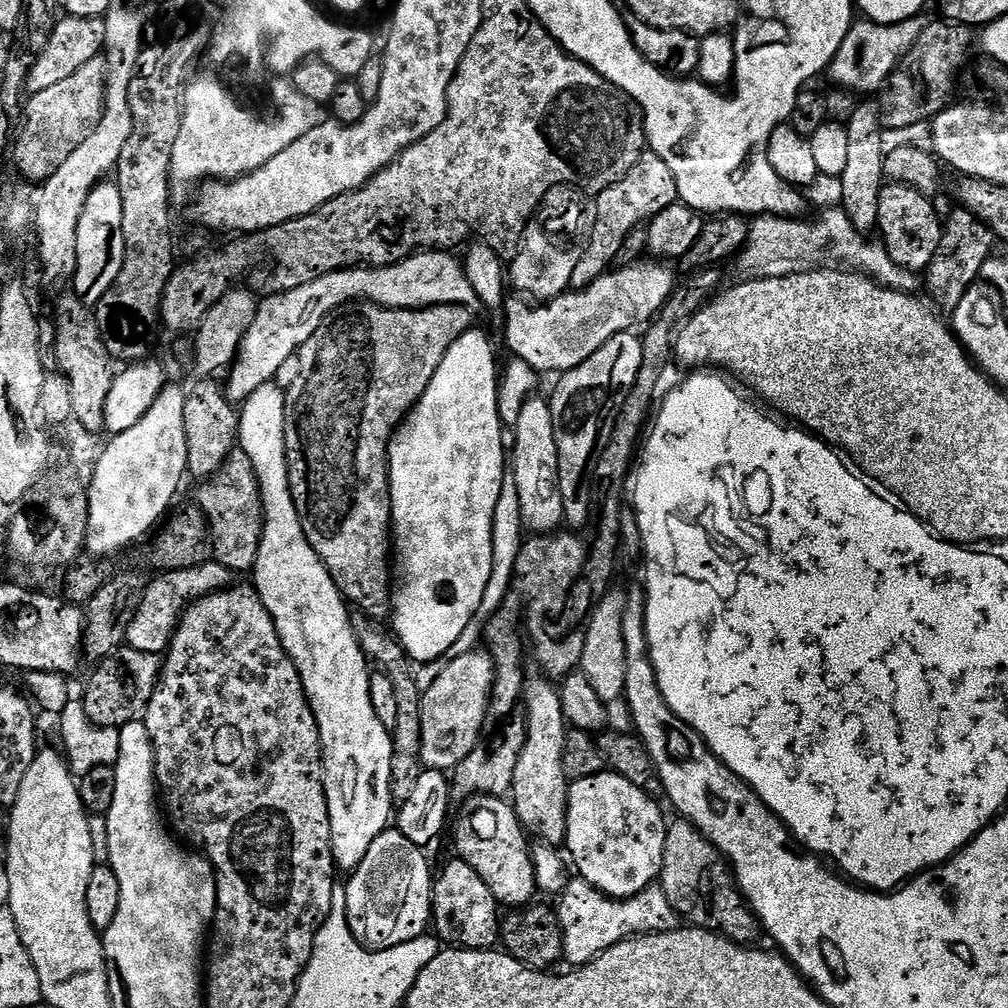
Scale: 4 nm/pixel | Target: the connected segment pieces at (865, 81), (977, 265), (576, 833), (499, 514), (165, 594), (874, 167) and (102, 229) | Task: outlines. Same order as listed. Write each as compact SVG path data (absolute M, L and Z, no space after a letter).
M912 16L897 24L876 24L867 18L853 23L846 34L838 54L828 65L827 75L832 75L836 84L849 88L852 92L879 93L892 79L892 71L900 64L900 59L918 42L925 21L920 16Z
M956 206L946 221L941 231L938 250L935 251L931 264L924 274L926 290L936 296L937 304L952 313L958 308L959 302L966 294L966 290L980 278L981 268L993 253L996 239L991 228L981 222L973 212L963 206Z
M611 770L571 781L566 810L566 849L572 855L575 875L614 900L625 900L653 887L660 879L668 833L668 824L656 803L648 793L634 786L634 782L626 782L626 778Z
M506 490L502 494L498 494L498 506L494 510L494 526L492 527L492 569L490 570L490 582L486 582L486 594L482 594L482 602L478 606L475 616L472 617L472 621L466 626L466 630L462 630L458 642L454 642L454 646L450 646L448 651L449 657L461 656L473 651L479 645L476 644L479 640L481 643L488 621L501 608L505 607L507 600L504 599L507 598L508 592L510 596L510 589L514 584L516 559L520 553L522 537L525 535L525 532L526 529L522 522L522 510L518 506L518 494L516 491Z
M215 562L199 564L186 570L162 572L155 578L148 581L148 589L144 591L142 602L128 627L126 641L127 647L155 656L167 653L168 646L172 643L172 636L180 624L180 617L189 604L217 590L229 587L234 580L233 573L229 572L226 566Z
M875 103L860 104L846 119L848 129L847 146L848 159L846 170L842 170L840 180L842 184L841 205L844 213L854 222L860 232L871 233L878 225L878 198L886 186L884 174L884 154L882 138L885 129L880 122L880 110Z
M101 182L90 194L78 222L78 262L74 288L77 293L99 294L110 290L118 270L122 270L124 235L122 234L122 197L115 183Z

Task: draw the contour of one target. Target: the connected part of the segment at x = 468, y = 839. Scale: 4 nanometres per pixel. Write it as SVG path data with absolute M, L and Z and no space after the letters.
M498 796L467 797L464 809L456 820L455 855L465 860L490 886L497 905L528 906L537 899L536 871L532 861L529 833L521 824L515 807L507 799Z

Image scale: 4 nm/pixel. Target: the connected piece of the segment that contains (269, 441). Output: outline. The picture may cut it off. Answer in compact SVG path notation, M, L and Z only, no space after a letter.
M273 382L270 384L264 384L258 390L254 390L254 394L250 394L250 398L244 401L238 412L240 418L238 447L246 454L246 458L250 458L250 462L254 466L256 477L260 483L260 497L264 503L264 533L260 539L260 549L258 550L258 558L256 559L256 567L254 569L254 577L256 576L254 587L256 589L256 593L260 595L260 601L262 601L266 606L268 613L272 615L272 621L276 627L277 634L280 635L282 646L286 650L286 654L294 662L294 666L302 678L302 686L304 687L304 692L308 696L308 704L312 707L312 713L314 714L316 725L320 731L320 751L322 753L322 771L324 773L324 793L326 794L328 813L330 814L332 857L336 859L337 869L344 870L345 868L345 870L351 870L359 866L362 862L362 858L366 858L366 850L370 850L370 842L374 842L374 838L378 838L378 834L382 834L386 831L389 827L388 819L390 819L391 816L393 819L394 816L394 805L392 803L392 795L390 794L392 734L389 728L382 726L382 722L378 722L378 714L374 714L374 705L370 702L370 661L360 648L360 643L356 641L356 632L352 628L352 616L350 615L349 605L346 603L344 596L340 592L339 586L337 586L334 582L334 578L330 573L328 573L328 567L320 561L318 554L310 546L310 542L302 530L302 522L300 521L298 510L294 506L292 487L288 481L288 459L286 458L286 438L284 437L284 398L286 392L283 387L280 389L278 385L279 383Z

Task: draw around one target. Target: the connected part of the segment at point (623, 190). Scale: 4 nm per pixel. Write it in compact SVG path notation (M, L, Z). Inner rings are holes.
M646 150L634 167L608 188L603 188L595 197L596 221L590 242L578 258L578 266L574 266L574 278L571 282L573 289L579 290L590 286L599 276L612 267L614 254L621 249L626 236L635 228L647 225L660 211L666 210L671 204L677 203L676 183L674 174L670 174L670 166L658 158L651 150Z

